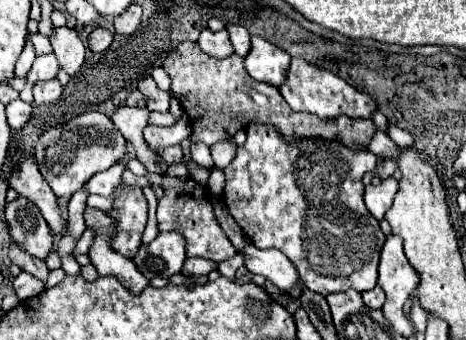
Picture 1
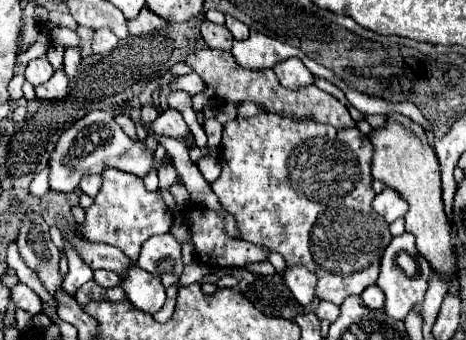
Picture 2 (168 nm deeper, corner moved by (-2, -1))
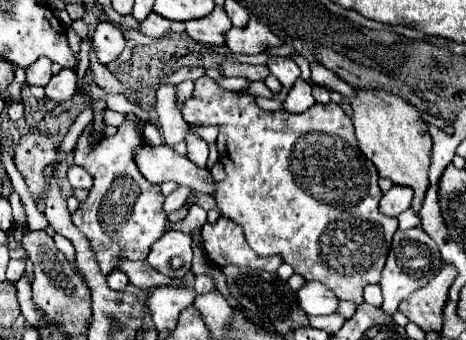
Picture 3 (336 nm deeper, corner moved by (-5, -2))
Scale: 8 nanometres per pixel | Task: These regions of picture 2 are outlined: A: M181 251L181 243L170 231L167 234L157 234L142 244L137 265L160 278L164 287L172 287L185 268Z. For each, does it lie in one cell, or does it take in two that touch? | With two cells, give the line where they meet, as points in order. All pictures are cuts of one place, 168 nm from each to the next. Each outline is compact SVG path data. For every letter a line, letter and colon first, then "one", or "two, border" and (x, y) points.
A: one

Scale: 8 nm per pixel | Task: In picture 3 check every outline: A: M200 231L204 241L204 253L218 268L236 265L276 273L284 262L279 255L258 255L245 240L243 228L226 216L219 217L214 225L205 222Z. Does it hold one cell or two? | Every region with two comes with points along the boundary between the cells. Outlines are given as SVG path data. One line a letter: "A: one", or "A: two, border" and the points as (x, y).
A: one

